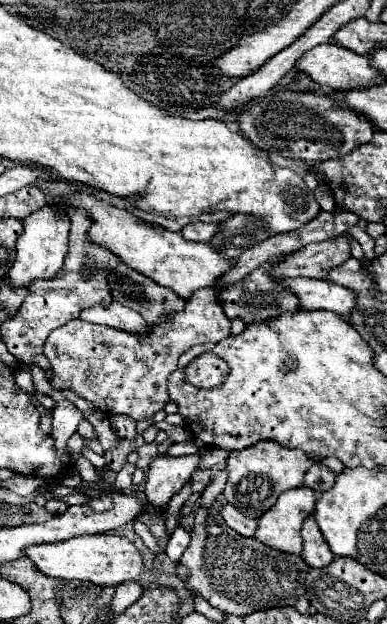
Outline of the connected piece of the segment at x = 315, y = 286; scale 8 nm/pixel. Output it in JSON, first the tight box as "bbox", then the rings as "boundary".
{"bbox":[279,277,355,317],"boundary":[[[295,277],[295,279],[283,279],[279,283],[297,295],[297,299],[301,301],[301,309],[311,309],[311,311],[327,309],[347,317],[355,307],[355,295],[349,289],[331,285],[321,279]]]}

